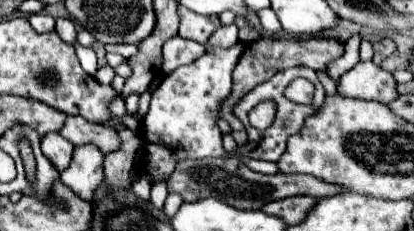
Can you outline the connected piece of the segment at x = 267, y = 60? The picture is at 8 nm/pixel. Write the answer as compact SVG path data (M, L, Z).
M310 37L310 39L262 38L259 40L246 44L246 49L240 57L240 63L236 65L234 75L232 75L232 83L234 83L232 93L220 103L220 117L224 121L228 121L232 131L240 131L240 121L234 119L234 115L232 115L232 105L238 101L240 95L244 95L252 87L268 81L270 77L274 77L274 73L288 69L288 67L304 65L304 67L314 67L314 71L326 73L326 65L330 61L336 61L338 57L342 57L342 49L344 49L344 43L340 39L324 39L324 37Z

